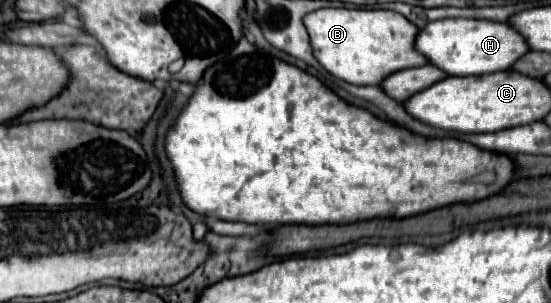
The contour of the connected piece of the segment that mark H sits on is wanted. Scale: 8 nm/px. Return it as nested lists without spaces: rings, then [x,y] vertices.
[[[440,19],[430,21],[426,29],[418,33],[416,49],[430,59],[432,65],[440,67],[448,75],[484,75],[506,71],[526,55],[528,47],[524,47],[524,39],[512,31],[506,23],[484,21],[484,19]]]

